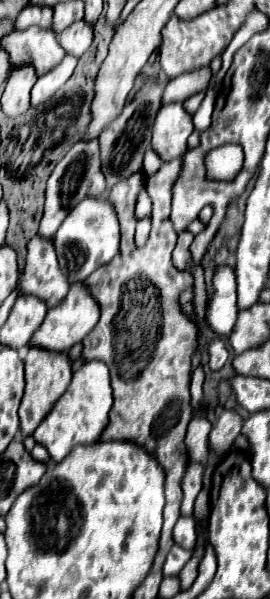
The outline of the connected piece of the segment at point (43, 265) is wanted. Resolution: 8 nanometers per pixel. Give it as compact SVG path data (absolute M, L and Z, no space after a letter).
M34 237L28 243L28 259L20 277L20 289L24 295L40 297L48 309L64 301L64 293L68 293L68 279L58 267L52 241Z

